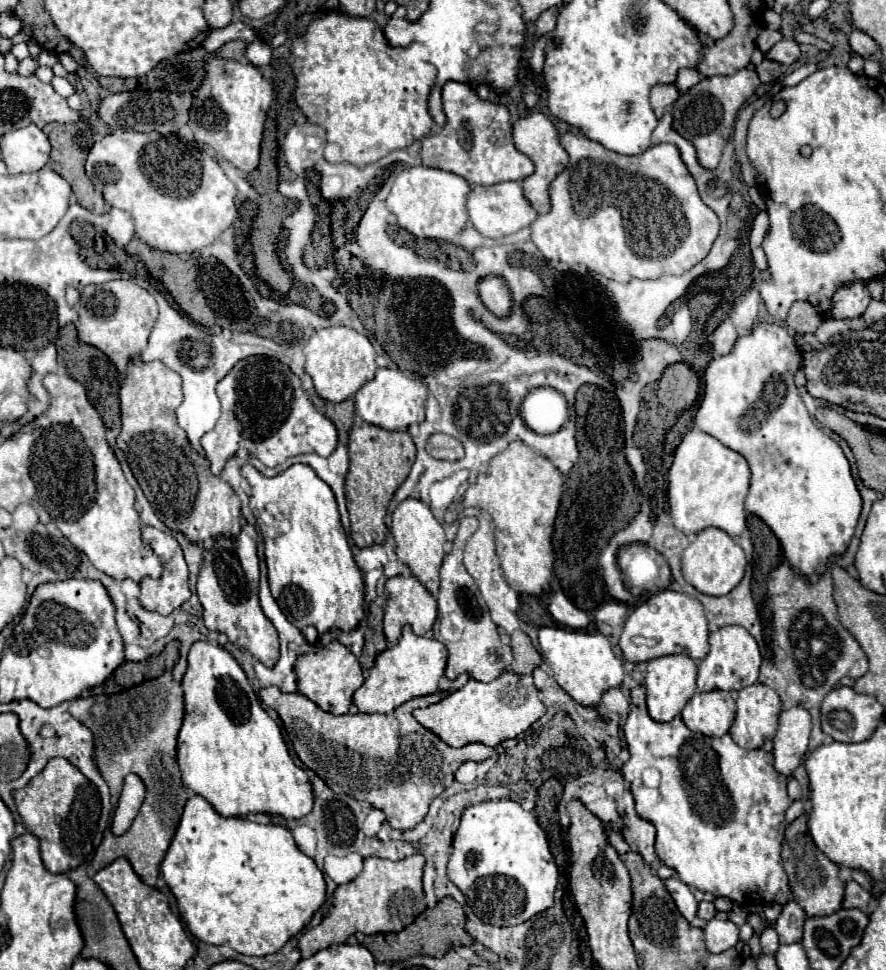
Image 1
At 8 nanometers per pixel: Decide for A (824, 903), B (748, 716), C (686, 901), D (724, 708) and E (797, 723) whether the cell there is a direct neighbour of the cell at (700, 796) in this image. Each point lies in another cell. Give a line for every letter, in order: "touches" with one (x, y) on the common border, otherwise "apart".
A: touches (782, 862)
B: touches (740, 745)
C: touches (684, 882)
D: touches (699, 733)
E: touches (774, 768)

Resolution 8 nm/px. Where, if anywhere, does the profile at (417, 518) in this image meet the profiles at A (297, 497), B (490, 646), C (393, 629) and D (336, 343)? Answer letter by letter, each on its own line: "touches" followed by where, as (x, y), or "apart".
A: apart
B: touches (439, 581)
C: touches (424, 586)
D: apart

